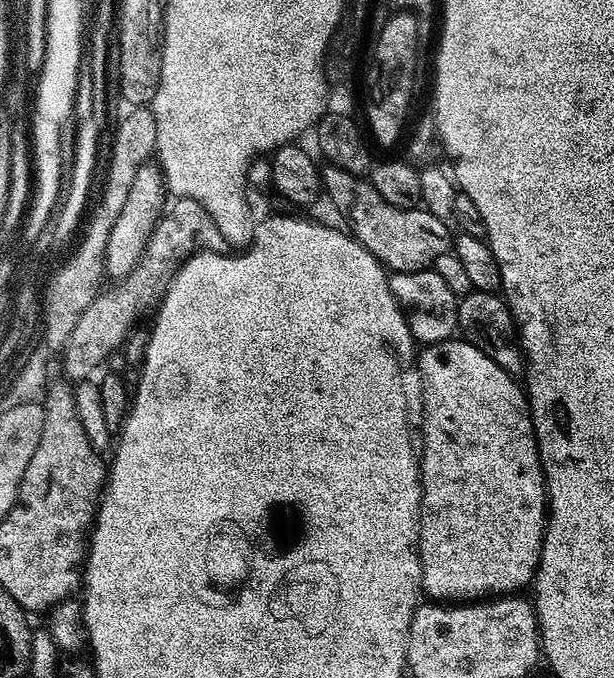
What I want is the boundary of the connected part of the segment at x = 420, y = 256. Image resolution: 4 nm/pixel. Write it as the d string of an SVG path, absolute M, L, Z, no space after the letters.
M325 165L321 171L321 187L325 195L329 196L331 202L340 210L344 210L350 220L349 229L364 248L374 254L384 267L392 272L412 273L422 272L433 267L436 258L449 255L454 244L453 233L448 233L449 225L443 220L434 218L434 214L425 212L420 208L400 208L394 207L380 196L380 192L374 188L369 179L357 177L349 171L332 165Z

